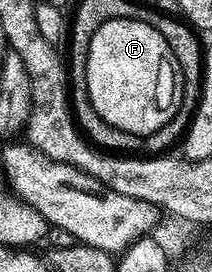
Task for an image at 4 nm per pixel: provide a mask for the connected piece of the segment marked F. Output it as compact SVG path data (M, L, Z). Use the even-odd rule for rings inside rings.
M131 18L103 22L103 26L95 30L95 38L91 38L86 62L86 82L91 104L104 122L129 131L134 138L150 136L177 113L179 76L175 71L171 46L167 46L163 34L159 34L155 26L147 26L147 22Z

